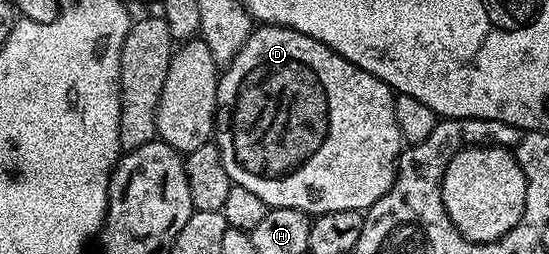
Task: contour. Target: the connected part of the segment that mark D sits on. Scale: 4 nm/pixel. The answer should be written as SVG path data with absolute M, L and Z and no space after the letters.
M260 24L253 27L250 38L246 38L246 46L242 46L242 50L238 50L238 54L230 63L219 73L216 82L216 127L214 129L214 143L222 154L222 162L226 166L226 174L232 179L233 184L238 186L246 186L246 190L250 190L253 194L258 194L258 198L262 198L262 202L266 202L269 208L289 208L290 210L302 210L311 214L313 217L322 214L330 214L334 210L354 210L359 212L366 210L374 202L378 202L378 198L382 198L382 194L386 194L390 190L390 186L396 180L396 165L400 163L400 153L402 151L402 141L400 139L400 131L398 130L398 118L394 118L394 102L396 96L386 82L382 82L374 74L370 74L366 70L362 70L356 64L351 64L346 58L342 58L334 50L330 50L330 46L326 46L322 42L318 42L314 38L310 38L306 34L302 34L293 28L283 28L277 24Z

